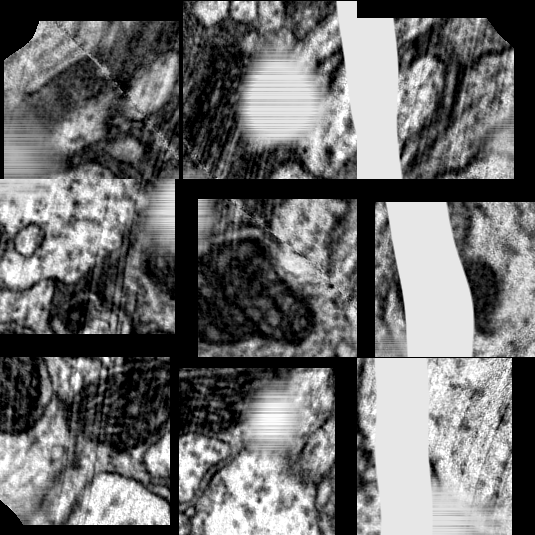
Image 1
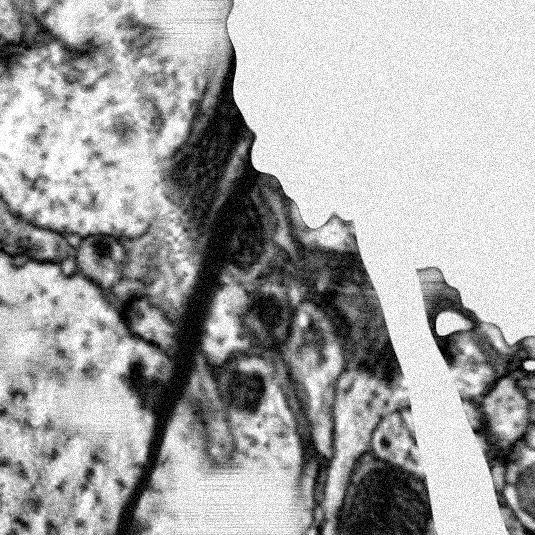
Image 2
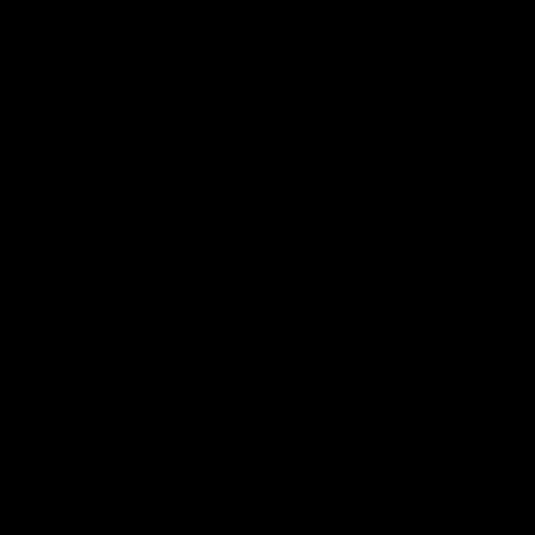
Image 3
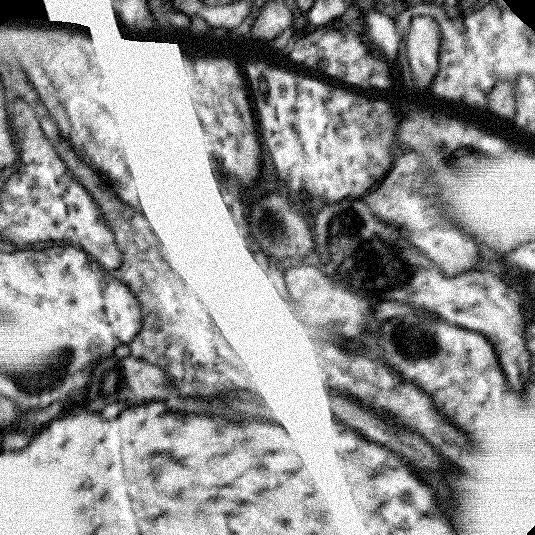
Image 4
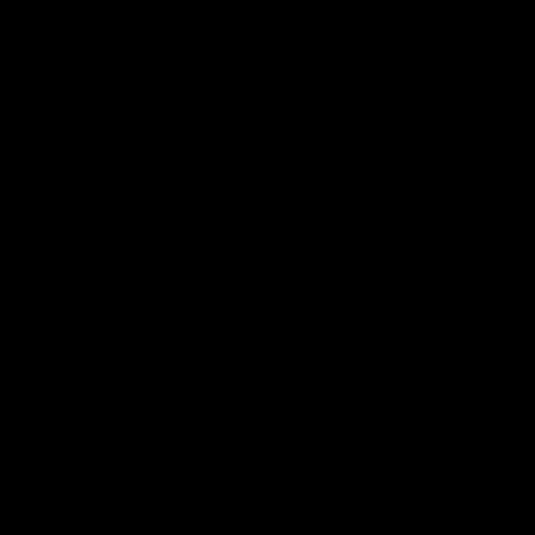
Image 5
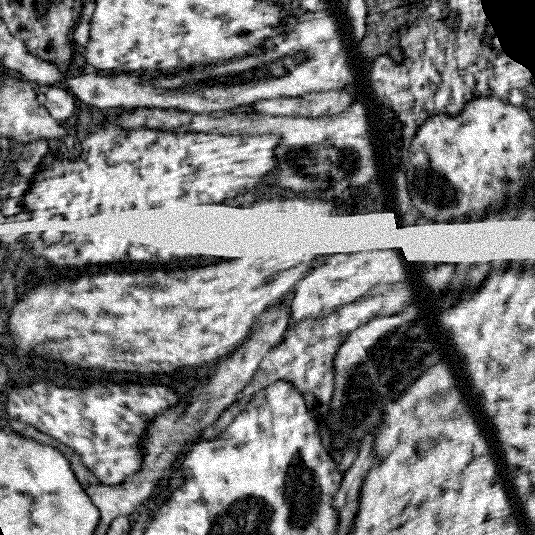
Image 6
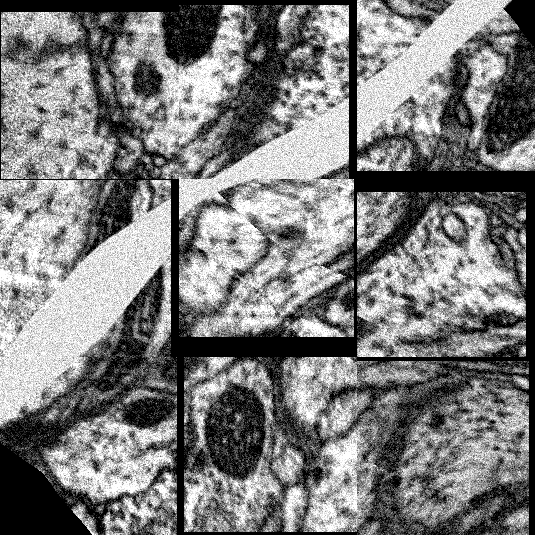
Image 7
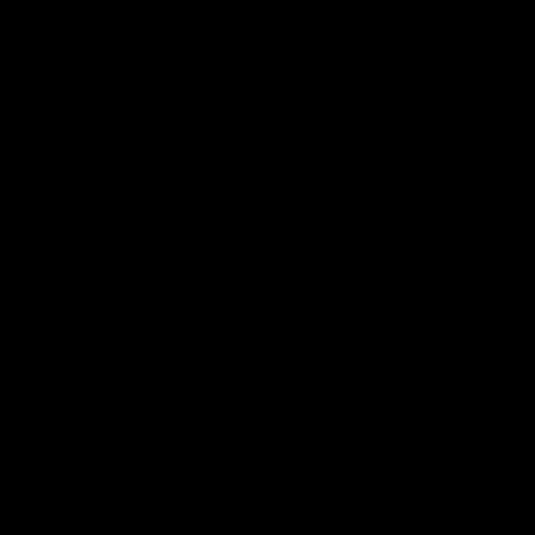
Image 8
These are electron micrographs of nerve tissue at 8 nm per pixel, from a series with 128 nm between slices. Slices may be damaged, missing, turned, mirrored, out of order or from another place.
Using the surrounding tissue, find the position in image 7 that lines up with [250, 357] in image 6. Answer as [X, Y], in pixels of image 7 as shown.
[228, 156]

